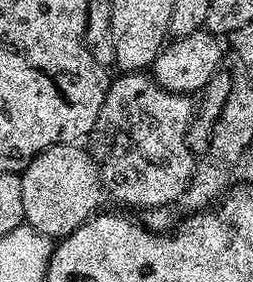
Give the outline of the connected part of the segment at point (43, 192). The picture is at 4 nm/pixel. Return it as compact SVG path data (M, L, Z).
M56 144L41 151L20 173L20 178L26 225L53 240L69 236L90 219L103 197L97 164L79 144Z

